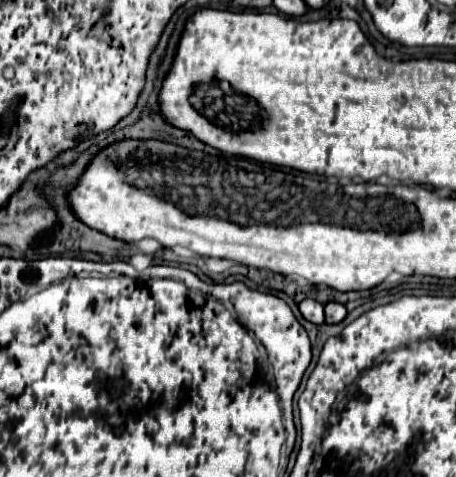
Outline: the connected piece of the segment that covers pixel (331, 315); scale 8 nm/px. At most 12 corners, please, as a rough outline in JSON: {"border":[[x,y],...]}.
{"border":[[326,303],[326,323],[340,323],[346,317],[342,303]]}

